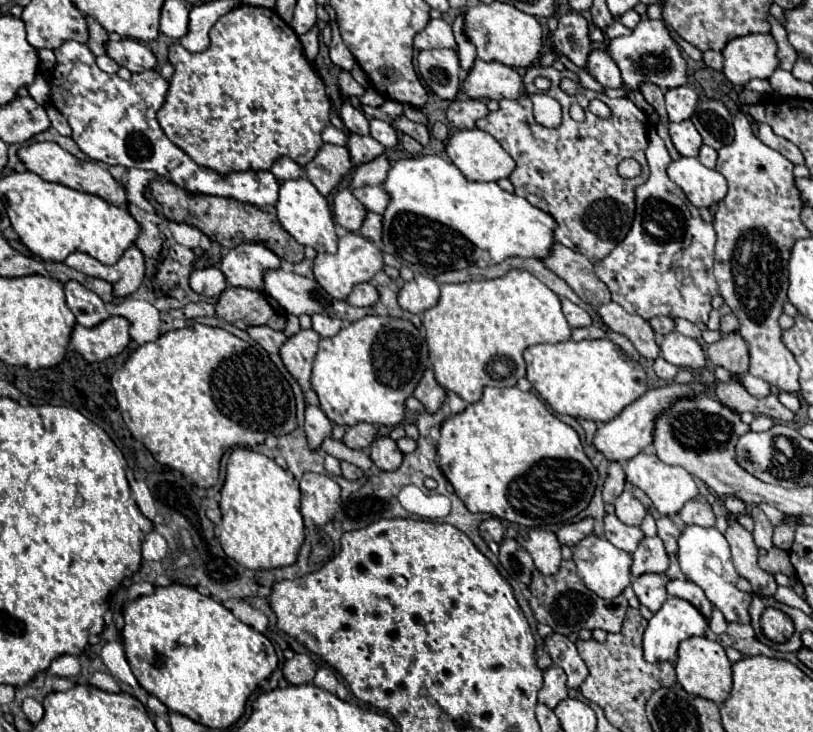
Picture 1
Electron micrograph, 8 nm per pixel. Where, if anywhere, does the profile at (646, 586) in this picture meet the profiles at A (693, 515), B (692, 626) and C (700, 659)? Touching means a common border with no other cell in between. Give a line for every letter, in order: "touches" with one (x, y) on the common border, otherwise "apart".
A: apart
B: touches (661, 605)
C: apart

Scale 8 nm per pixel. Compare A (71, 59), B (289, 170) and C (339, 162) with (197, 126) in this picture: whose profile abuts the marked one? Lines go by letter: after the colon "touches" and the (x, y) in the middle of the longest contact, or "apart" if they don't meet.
A: touches (188, 154)
B: touches (287, 156)
C: touches (314, 156)

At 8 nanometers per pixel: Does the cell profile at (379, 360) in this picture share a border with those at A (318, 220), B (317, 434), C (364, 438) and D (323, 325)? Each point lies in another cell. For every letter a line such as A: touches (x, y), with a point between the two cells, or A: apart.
A: apart
B: touches (323, 412)
C: touches (362, 422)
D: touches (334, 334)

